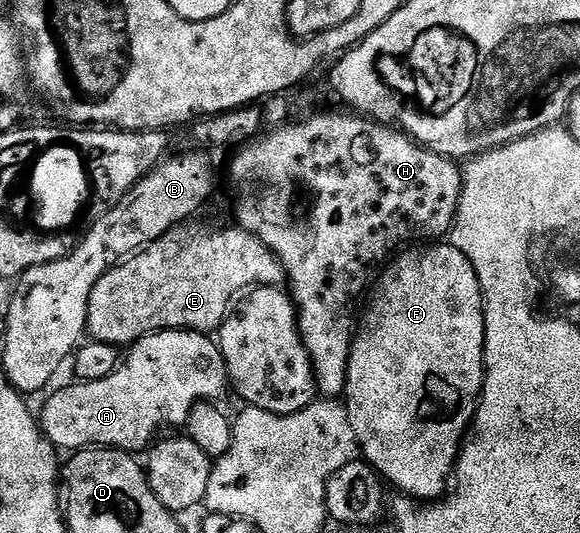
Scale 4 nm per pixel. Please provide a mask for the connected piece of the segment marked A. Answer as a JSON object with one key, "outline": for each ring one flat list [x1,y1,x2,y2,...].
{"outline":[[160,330,134,342,126,354,129,355,118,361,115,372,103,376,103,380,74,381,73,386,55,391,46,400,41,414,39,410,39,425,54,448,65,452,86,448,144,451,164,426,184,427,195,403,217,400,227,390,221,347,209,334]]}

